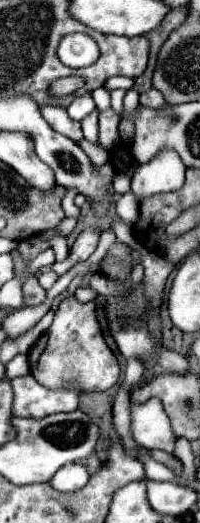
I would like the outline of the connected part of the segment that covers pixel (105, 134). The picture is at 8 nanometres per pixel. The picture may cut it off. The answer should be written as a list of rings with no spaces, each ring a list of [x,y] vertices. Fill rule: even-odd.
[[[112,108],[100,112],[100,138],[98,142],[102,142],[102,146],[106,150],[110,150],[110,146],[114,146],[118,142],[118,124],[120,124],[120,114],[116,114]]]

